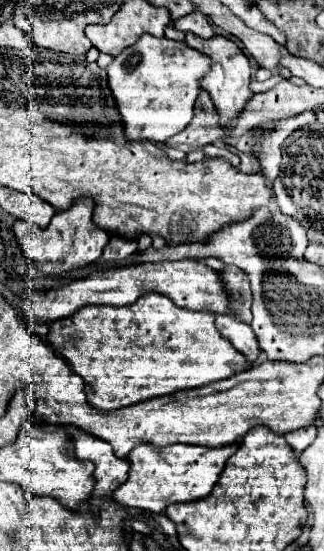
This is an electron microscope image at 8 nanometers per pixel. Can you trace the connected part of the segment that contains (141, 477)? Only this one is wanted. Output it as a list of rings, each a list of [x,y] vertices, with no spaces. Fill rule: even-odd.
[[[236,444],[220,449],[197,445],[169,445],[153,449],[151,445],[141,445],[131,451],[129,479],[119,485],[113,499],[123,507],[137,507],[153,513],[161,513],[167,505],[179,501],[195,501],[207,497],[219,481],[227,459],[238,449]]]

